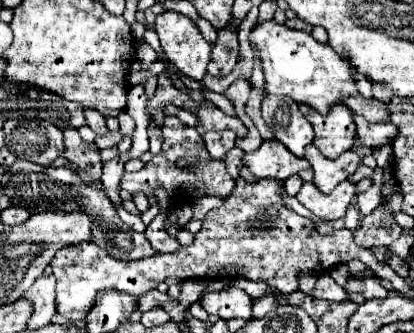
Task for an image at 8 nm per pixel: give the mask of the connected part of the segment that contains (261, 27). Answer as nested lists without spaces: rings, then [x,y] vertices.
[[[270,20],[254,24],[248,40],[250,46],[258,52],[268,94],[288,96],[298,104],[308,104],[316,112],[328,112],[328,108],[340,102],[340,98],[358,92],[350,74],[350,64],[340,58],[328,44],[316,42],[306,32],[296,32]]]

